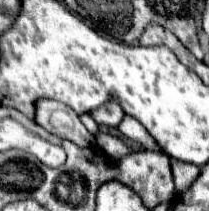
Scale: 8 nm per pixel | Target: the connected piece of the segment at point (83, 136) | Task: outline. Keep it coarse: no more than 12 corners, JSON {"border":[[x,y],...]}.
{"border":[[41,99],[35,121],[61,139],[93,147],[95,135],[59,101]]}

